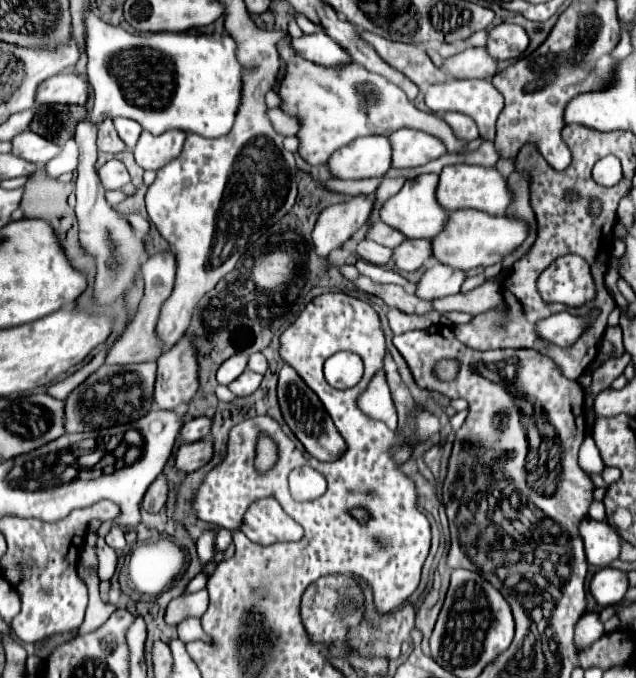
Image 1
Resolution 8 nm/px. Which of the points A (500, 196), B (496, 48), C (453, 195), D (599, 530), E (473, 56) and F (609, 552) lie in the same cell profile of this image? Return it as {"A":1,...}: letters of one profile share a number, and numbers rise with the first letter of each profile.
{"A":1,"B":2,"C":1,"D":3,"E":4,"F":3}

